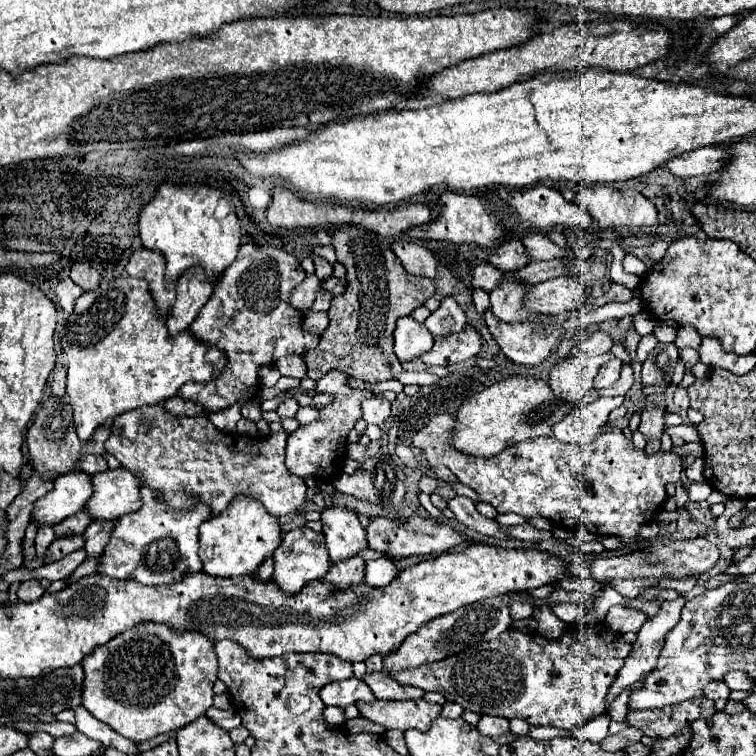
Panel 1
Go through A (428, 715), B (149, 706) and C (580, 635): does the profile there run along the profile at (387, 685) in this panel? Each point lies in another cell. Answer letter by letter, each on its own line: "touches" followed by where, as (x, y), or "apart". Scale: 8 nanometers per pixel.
A: touches (398, 699)
B: apart
C: touches (406, 685)

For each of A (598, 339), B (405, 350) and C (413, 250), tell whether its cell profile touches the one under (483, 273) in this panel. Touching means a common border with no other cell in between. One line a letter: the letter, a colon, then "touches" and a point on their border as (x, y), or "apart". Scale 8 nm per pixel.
A: apart
B: apart
C: apart

